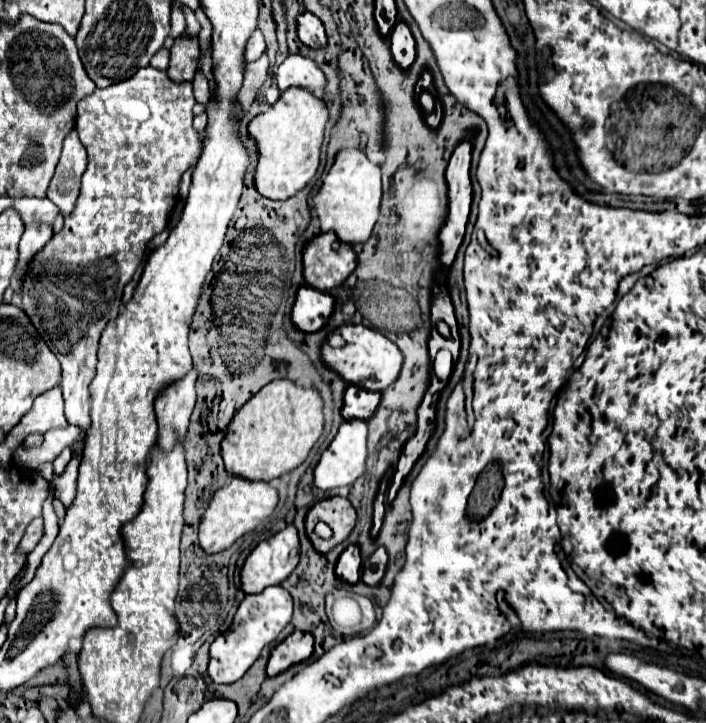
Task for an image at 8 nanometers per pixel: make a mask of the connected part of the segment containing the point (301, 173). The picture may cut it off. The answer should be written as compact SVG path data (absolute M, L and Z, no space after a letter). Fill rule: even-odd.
M290 88L280 94L270 110L254 116L248 124L248 136L256 142L258 164L254 170L256 190L270 200L288 200L300 192L316 174L320 164L320 146L324 124L328 120L326 104L308 90Z

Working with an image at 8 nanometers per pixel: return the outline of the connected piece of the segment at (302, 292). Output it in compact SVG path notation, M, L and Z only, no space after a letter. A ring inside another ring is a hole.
M300 286L292 306L292 324L296 330L310 334L318 332L330 318L330 296L310 286Z

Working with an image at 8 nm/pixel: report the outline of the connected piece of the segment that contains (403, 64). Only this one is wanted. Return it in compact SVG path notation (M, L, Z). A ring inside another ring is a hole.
M398 22L390 34L390 52L400 70L410 70L416 58L416 44L410 28L404 22Z

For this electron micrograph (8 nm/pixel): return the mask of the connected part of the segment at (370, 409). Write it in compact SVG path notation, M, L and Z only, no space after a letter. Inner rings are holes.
M348 384L344 390L344 404L342 404L342 418L358 418L358 420L368 420L372 418L374 410L378 408L380 394L374 394L370 390L362 390L360 386Z

